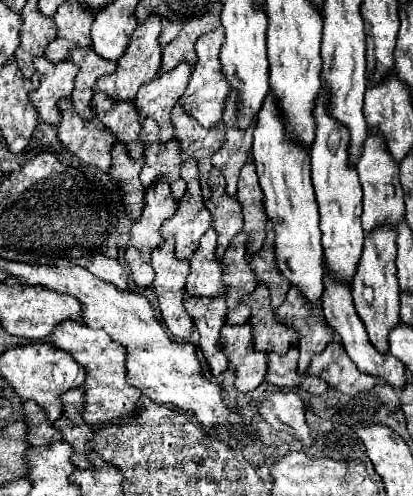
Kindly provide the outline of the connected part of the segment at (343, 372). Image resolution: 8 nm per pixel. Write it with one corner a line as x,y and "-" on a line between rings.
331,342
321,354
313,356
309,374
323,378
329,386
337,388
343,394
357,394
371,390
377,382
377,376
361,374
353,362
349,362
349,356
345,350
341,350
341,342

